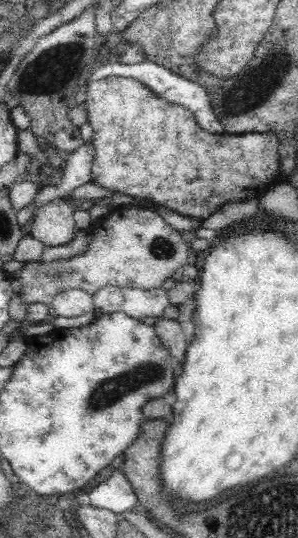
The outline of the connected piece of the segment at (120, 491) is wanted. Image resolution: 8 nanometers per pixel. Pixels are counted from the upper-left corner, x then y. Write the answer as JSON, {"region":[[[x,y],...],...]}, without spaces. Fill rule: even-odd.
{"region":[[[122,470],[114,471],[109,478],[92,488],[88,496],[91,505],[109,509],[118,516],[125,510],[134,510],[138,501],[134,488]]]}

